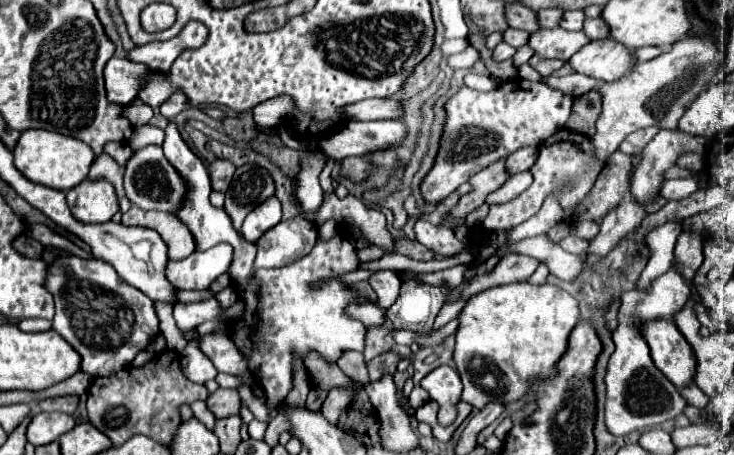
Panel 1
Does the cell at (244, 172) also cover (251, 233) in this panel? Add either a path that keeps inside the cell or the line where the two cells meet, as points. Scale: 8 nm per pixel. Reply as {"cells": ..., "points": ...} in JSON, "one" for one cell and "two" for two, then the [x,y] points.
{"cells":"two","points":[[240,230],[247,215],[251,211],[256,210],[267,199],[274,196]]}

